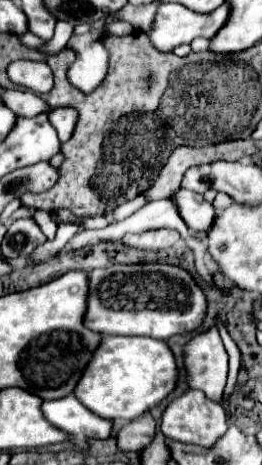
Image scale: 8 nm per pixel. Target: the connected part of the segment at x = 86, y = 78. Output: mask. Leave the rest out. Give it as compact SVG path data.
M104 29L98 33L74 35L68 41L68 47L78 53L78 59L67 71L68 80L86 94L102 83L108 71L108 51L102 45L102 37L106 33L108 31Z

